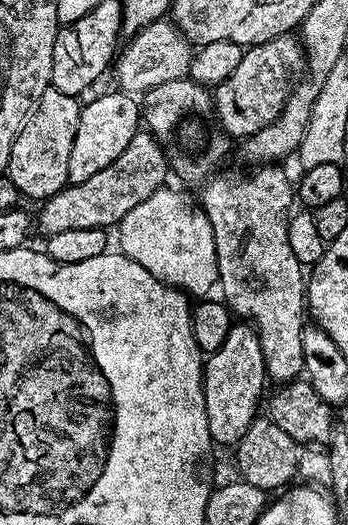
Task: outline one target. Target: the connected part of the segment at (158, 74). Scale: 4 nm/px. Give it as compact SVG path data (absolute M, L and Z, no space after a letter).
M161 18L153 21L152 24L146 25L140 32L133 35L128 42L128 45L125 43L119 49L114 60L116 80L120 83L117 84L119 91L143 94L154 86L162 86L162 82L183 80L189 75L194 48L171 19Z

